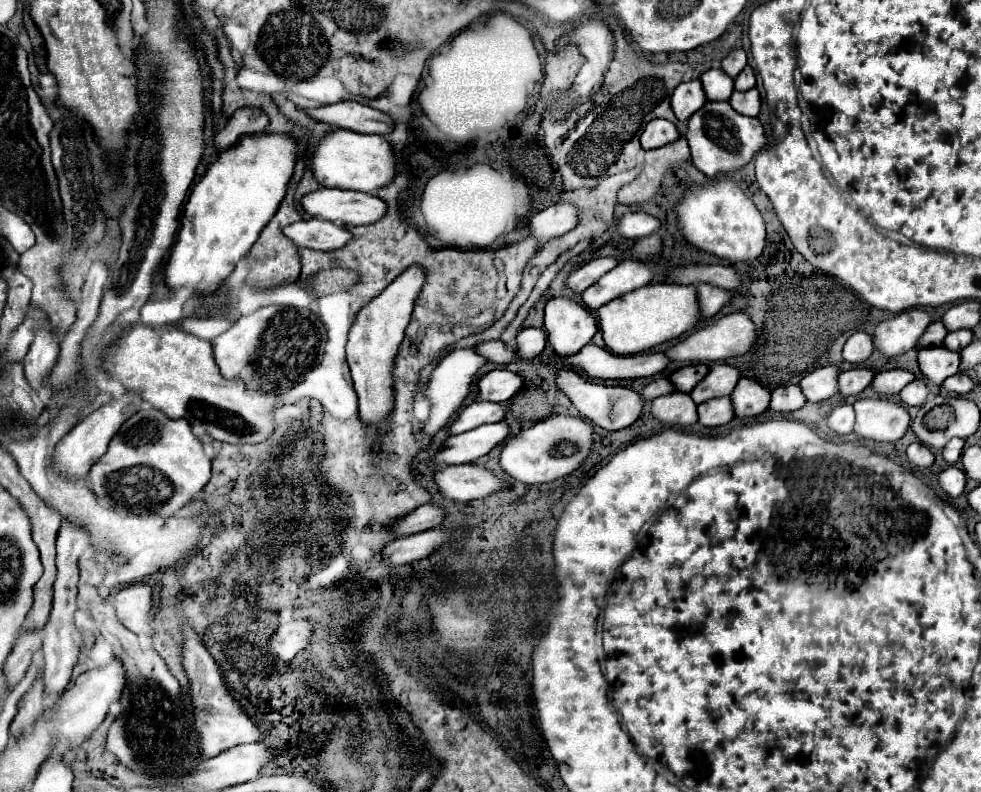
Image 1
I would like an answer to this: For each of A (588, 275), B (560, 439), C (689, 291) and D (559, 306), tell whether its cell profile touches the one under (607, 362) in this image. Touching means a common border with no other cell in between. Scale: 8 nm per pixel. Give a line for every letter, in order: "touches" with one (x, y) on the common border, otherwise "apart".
A: apart
B: apart
C: touches (625, 354)
D: touches (578, 350)

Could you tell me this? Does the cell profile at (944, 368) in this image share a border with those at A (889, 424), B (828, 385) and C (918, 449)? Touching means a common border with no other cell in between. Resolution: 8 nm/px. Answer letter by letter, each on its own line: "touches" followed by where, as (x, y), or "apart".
A: apart
B: apart
C: apart

